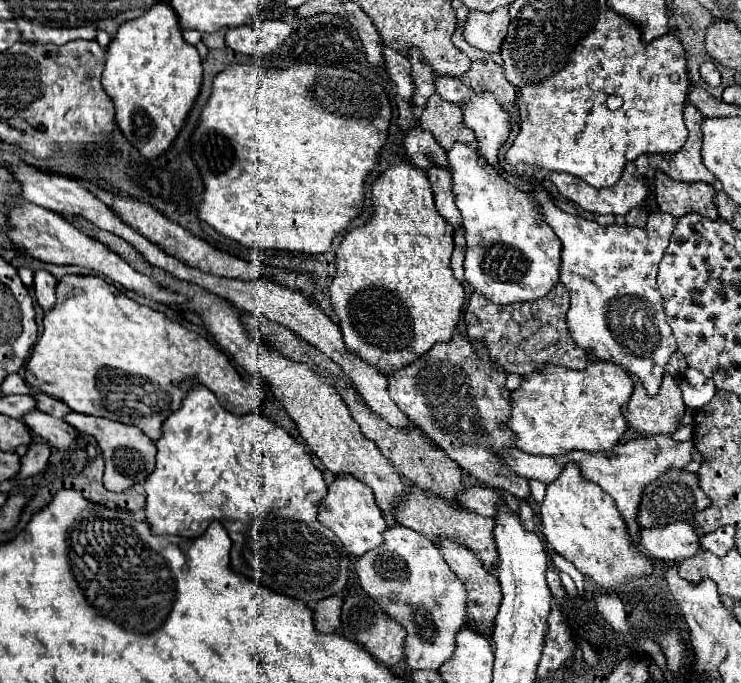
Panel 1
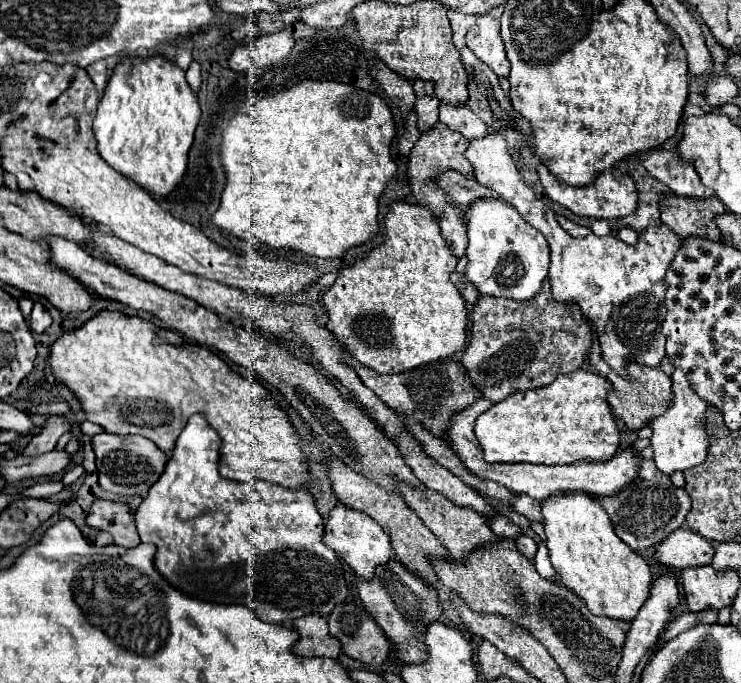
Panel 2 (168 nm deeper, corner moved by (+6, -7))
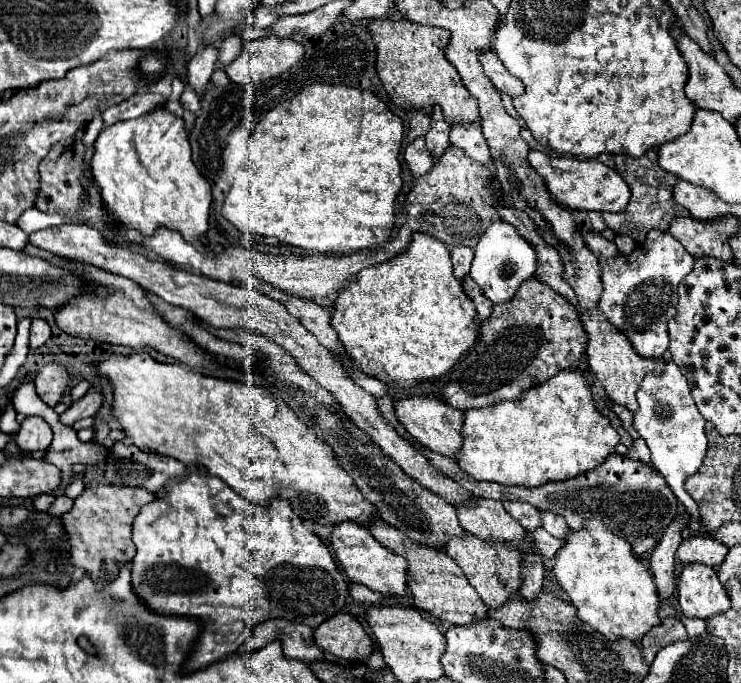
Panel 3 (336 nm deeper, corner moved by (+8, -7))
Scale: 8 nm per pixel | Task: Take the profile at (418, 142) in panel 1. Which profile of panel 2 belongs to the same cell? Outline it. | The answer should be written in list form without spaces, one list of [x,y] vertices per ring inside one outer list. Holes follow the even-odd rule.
[[[446,171],[446,173],[442,173],[440,175],[440,181],[436,181],[444,191],[448,191],[448,195],[456,201],[456,203],[460,203],[460,205],[464,205],[464,207],[468,207],[468,205],[472,205],[474,201],[478,201],[478,199],[496,199],[498,195],[492,191],[492,189],[488,189],[488,187],[482,187],[474,177],[464,177],[464,175],[460,175],[460,173],[456,173],[456,171]]]

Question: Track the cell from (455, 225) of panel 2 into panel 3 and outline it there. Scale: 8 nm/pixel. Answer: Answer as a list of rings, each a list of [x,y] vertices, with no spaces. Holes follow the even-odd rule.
[[[456,245],[456,247],[452,247],[450,257],[452,257],[452,263],[454,263],[454,275],[456,275],[456,279],[462,279],[464,275],[468,275],[474,251],[470,247]]]

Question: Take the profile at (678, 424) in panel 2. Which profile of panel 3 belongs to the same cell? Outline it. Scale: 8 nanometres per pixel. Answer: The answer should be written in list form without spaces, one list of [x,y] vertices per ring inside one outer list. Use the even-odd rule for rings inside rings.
[[[674,361],[666,363],[664,373],[660,377],[652,373],[646,375],[636,397],[638,397],[638,413],[634,417],[634,425],[636,425],[638,435],[646,441],[652,453],[652,465],[654,469],[658,469],[658,473],[664,475],[674,495],[686,507],[691,518],[688,523],[690,529],[697,534],[702,534],[704,530],[700,523],[698,505],[684,491],[684,481],[700,469],[706,457],[706,451],[708,451],[708,437],[704,433],[706,419],[698,413],[698,407],[694,405],[694,399],[690,397],[690,387]]]

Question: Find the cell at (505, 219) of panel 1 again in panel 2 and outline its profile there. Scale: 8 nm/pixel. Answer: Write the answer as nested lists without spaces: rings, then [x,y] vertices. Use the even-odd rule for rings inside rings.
[[[484,199],[468,209],[468,267],[466,277],[482,295],[508,297],[516,301],[532,299],[548,275],[550,249],[540,231],[530,227],[520,213],[502,199]]]

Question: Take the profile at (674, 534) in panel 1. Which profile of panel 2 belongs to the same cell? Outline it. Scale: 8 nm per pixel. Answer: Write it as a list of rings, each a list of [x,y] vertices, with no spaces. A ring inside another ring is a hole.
[[[690,529],[672,531],[662,545],[656,547],[656,561],[668,571],[680,571],[686,567],[710,565],[714,557],[712,541],[692,533]]]

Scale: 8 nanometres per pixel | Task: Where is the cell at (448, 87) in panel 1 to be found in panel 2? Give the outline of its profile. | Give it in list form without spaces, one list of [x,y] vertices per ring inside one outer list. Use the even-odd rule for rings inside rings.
[[[440,105],[440,121],[452,129],[452,131],[458,131],[462,137],[466,137],[468,141],[474,141],[474,139],[482,139],[486,137],[490,131],[488,131],[488,125],[478,119],[466,105]]]

